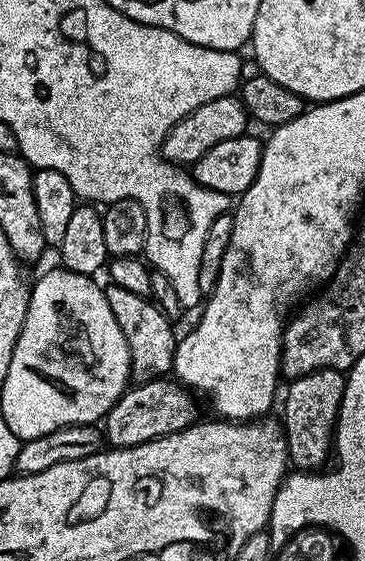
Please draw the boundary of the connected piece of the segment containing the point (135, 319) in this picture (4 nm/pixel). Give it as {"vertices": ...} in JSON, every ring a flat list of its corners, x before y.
{"vertices":[[114,286,108,287,106,293,109,310,113,310,113,318,117,318,121,334,125,334,132,377,139,382,166,377,175,366,177,335,175,336,174,330,171,329,174,328,172,321,146,296,138,296,130,290,121,290]]}

